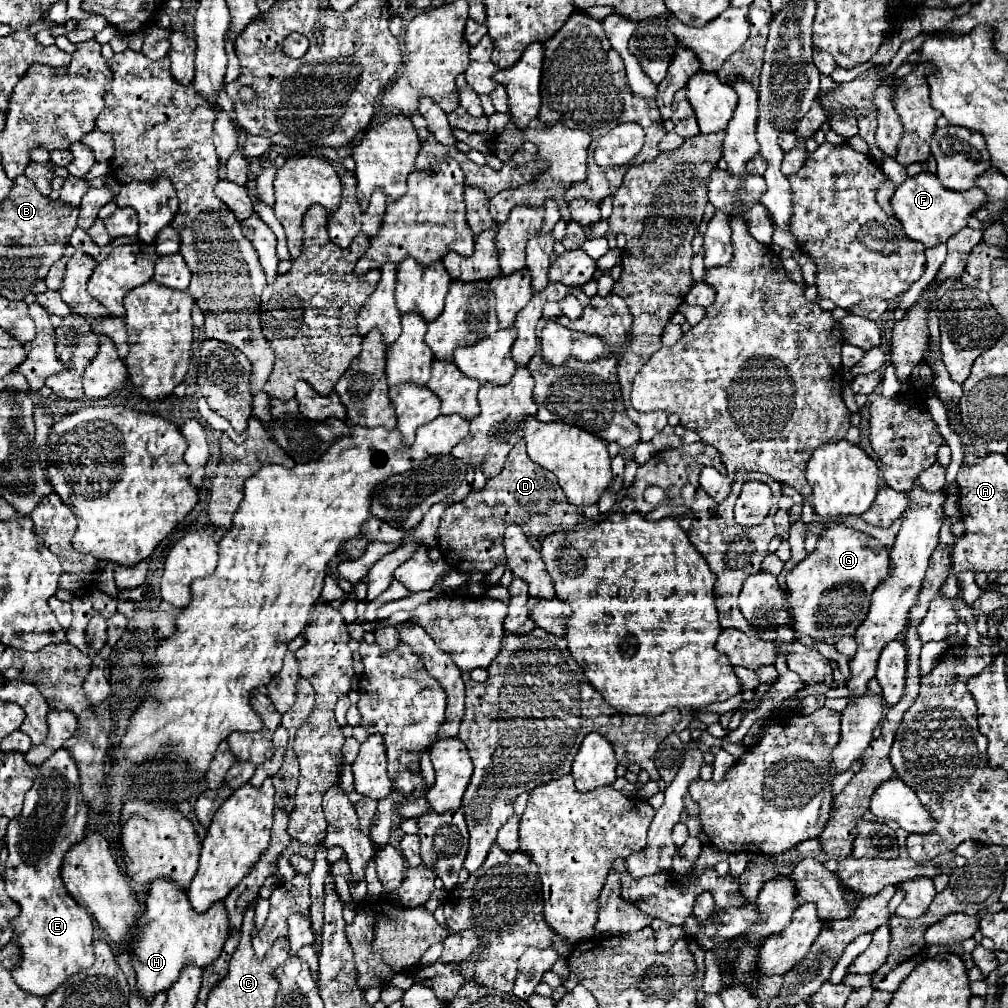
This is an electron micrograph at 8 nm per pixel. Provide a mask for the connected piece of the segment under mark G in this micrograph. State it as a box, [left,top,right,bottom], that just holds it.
[787,524,889,644]

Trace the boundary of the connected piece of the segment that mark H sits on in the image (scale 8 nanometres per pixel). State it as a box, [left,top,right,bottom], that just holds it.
[131,880,229,1000]

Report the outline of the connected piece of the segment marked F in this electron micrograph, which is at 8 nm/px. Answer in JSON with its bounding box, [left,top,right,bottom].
[891,172,987,248]

